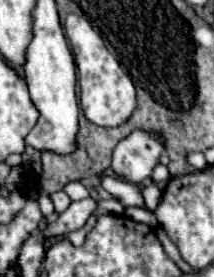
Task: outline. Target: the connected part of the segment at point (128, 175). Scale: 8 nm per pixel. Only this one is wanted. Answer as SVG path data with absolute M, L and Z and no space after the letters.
M142 128L132 130L116 144L112 154L112 170L118 178L140 184L152 176L152 170L164 152L166 140L162 140L160 134L152 134Z

